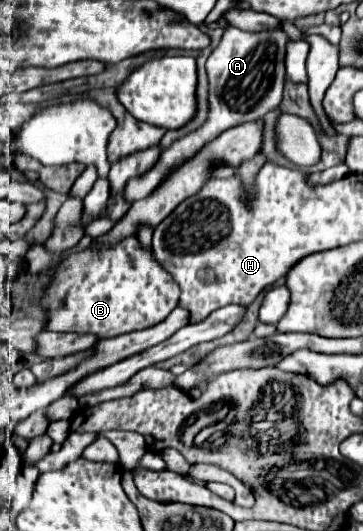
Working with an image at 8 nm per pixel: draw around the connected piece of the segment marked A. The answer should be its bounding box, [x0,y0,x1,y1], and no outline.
[125,27,289,203]

